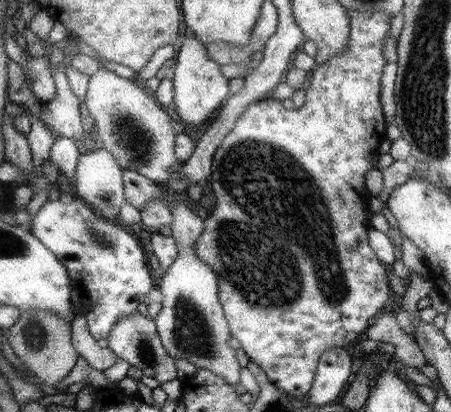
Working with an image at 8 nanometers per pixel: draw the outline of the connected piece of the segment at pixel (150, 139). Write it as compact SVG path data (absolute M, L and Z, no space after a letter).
M99 67L89 76L83 102L88 111L87 123L96 125L96 135L98 135L100 147L112 155L121 170L134 171L160 185L168 183L170 171L178 162L174 155L175 135L178 133L178 129L172 124L163 107L152 98L151 93L138 85L135 79L126 80L117 77L106 68Z

